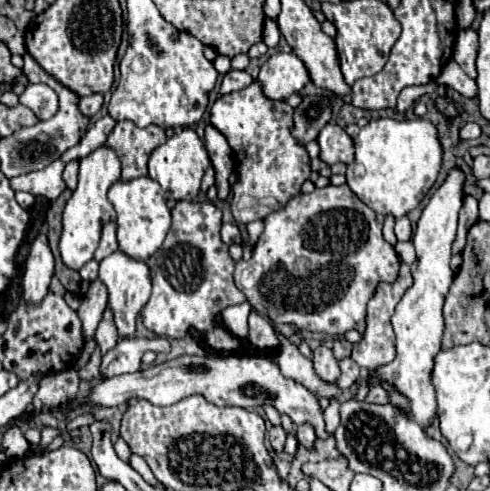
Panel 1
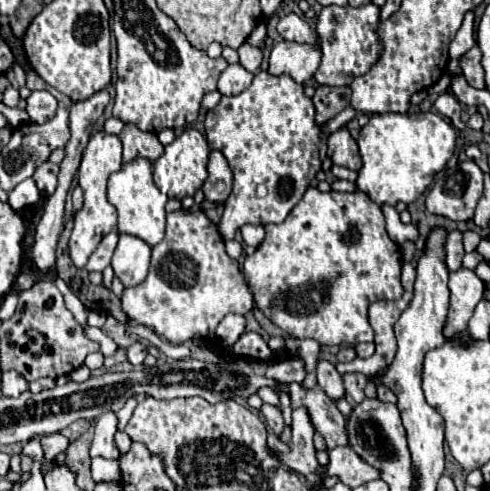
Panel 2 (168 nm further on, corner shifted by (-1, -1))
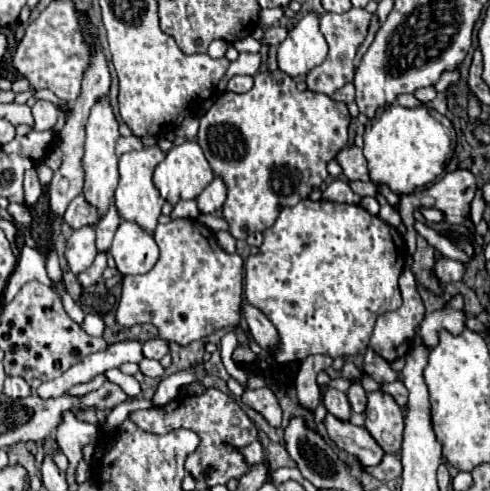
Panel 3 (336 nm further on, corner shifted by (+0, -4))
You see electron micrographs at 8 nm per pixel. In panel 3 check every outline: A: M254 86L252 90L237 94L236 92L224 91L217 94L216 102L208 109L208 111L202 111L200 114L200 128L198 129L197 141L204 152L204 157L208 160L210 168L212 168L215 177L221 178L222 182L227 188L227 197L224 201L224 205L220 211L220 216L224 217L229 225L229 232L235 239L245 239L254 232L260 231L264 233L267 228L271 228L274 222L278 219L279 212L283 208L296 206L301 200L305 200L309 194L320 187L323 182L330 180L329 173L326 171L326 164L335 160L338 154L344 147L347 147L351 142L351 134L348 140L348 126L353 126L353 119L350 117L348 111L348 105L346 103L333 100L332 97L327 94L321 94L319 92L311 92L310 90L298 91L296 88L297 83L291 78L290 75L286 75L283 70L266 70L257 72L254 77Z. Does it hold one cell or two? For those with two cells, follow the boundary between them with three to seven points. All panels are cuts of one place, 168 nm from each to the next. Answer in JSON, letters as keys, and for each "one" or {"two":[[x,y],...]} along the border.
{"A":"one"}

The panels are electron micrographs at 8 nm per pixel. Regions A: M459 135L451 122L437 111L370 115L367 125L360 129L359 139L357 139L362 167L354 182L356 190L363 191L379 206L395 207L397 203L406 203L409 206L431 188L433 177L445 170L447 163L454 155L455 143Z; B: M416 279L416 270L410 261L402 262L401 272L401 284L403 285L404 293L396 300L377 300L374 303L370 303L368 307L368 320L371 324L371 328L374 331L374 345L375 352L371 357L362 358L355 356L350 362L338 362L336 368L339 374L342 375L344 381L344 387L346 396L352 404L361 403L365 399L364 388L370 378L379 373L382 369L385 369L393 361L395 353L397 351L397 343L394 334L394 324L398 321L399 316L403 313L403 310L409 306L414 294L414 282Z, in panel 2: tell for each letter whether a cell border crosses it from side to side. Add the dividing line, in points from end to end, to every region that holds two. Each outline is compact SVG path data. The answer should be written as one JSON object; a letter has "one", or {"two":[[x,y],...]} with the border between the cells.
{"A":"one","B":{"two":[[342,375],[345,372],[357,371],[362,372],[369,378]]}}

